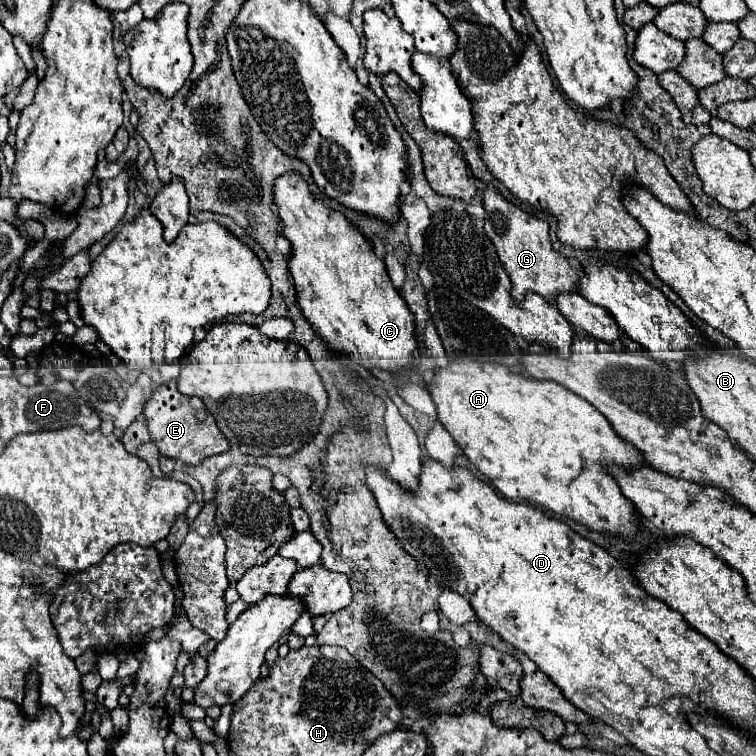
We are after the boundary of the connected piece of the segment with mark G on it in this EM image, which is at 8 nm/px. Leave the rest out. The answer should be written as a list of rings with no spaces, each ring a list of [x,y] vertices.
[[[491,184],[483,194],[483,206],[485,206],[485,234],[491,238],[497,256],[511,278],[513,284],[511,296],[517,304],[525,300],[527,292],[537,292],[549,304],[555,304],[555,298],[559,294],[577,292],[579,276],[571,268],[571,264],[557,250],[553,250],[549,240],[549,224],[545,220],[539,220],[523,212],[515,204],[507,202]]]

